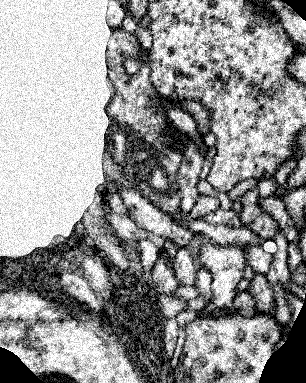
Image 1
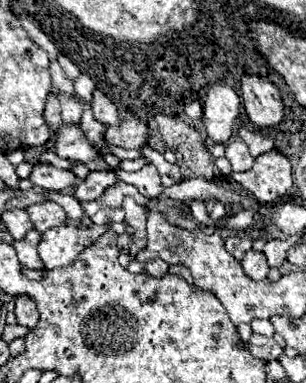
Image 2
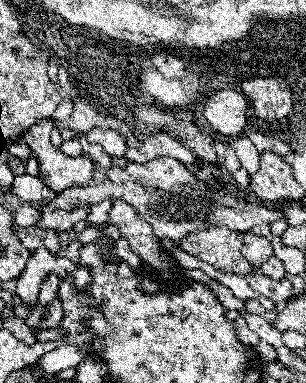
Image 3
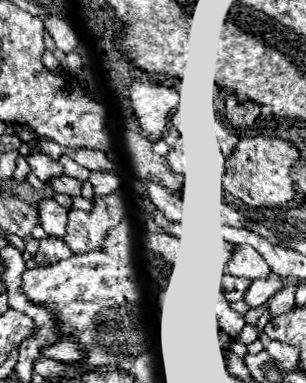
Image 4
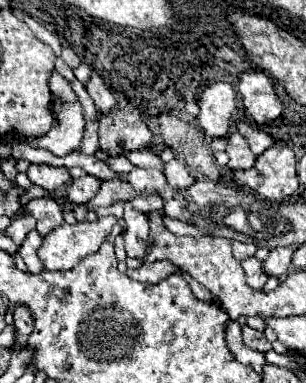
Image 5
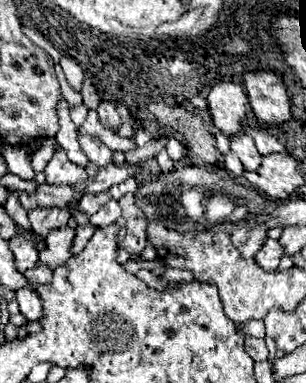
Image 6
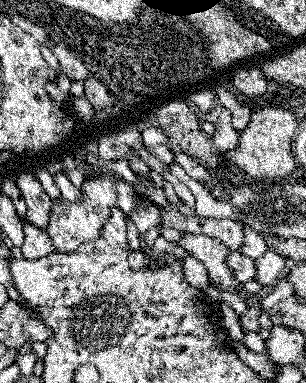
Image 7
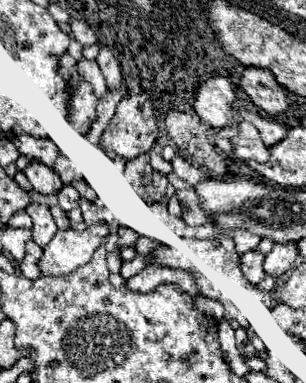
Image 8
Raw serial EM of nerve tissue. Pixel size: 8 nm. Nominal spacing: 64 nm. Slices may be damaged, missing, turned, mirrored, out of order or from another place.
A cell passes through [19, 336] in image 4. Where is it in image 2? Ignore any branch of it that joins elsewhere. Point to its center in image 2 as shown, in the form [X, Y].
[25, 314]

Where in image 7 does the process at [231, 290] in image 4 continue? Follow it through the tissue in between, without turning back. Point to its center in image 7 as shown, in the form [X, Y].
[245, 267]

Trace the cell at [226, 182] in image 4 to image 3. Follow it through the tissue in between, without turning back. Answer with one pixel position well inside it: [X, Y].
[274, 182]

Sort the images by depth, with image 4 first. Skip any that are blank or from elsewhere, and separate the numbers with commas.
4, 7, 8, 5, 2, 6, 1, 3

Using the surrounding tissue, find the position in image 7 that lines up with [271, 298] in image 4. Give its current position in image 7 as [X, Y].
[272, 281]

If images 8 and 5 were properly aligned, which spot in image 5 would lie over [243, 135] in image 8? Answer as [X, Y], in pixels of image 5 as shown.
[230, 144]

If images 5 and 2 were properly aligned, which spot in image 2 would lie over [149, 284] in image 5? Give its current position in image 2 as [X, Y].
[150, 282]

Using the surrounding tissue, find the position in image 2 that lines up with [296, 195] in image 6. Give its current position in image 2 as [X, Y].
[282, 199]

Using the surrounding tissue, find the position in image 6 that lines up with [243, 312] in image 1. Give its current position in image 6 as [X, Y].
[32, 138]

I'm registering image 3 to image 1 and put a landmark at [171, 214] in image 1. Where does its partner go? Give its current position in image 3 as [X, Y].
[130, 187]

